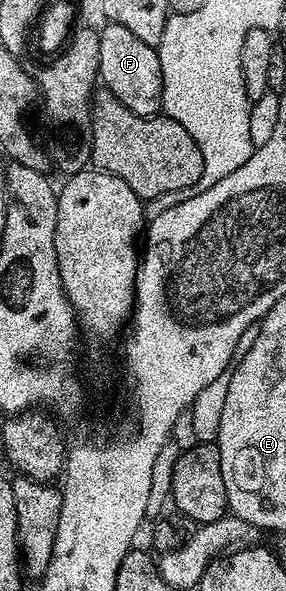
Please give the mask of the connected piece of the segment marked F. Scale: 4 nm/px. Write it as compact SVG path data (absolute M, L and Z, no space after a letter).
M106 22L104 26L100 28L99 37L100 82L108 91L115 93L131 113L158 114L162 110L163 69L159 65L157 48L139 41L139 37L135 37L131 29L123 29L123 25Z

